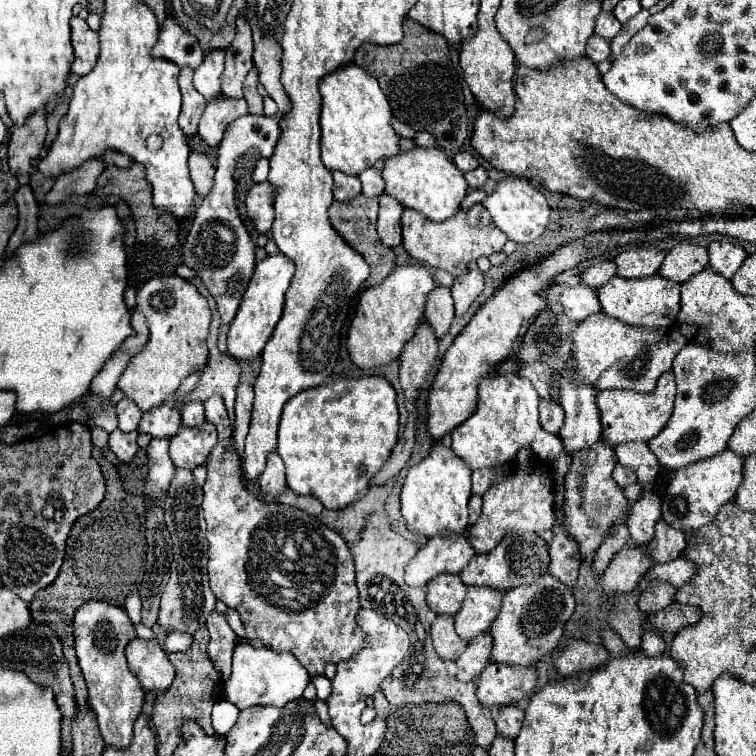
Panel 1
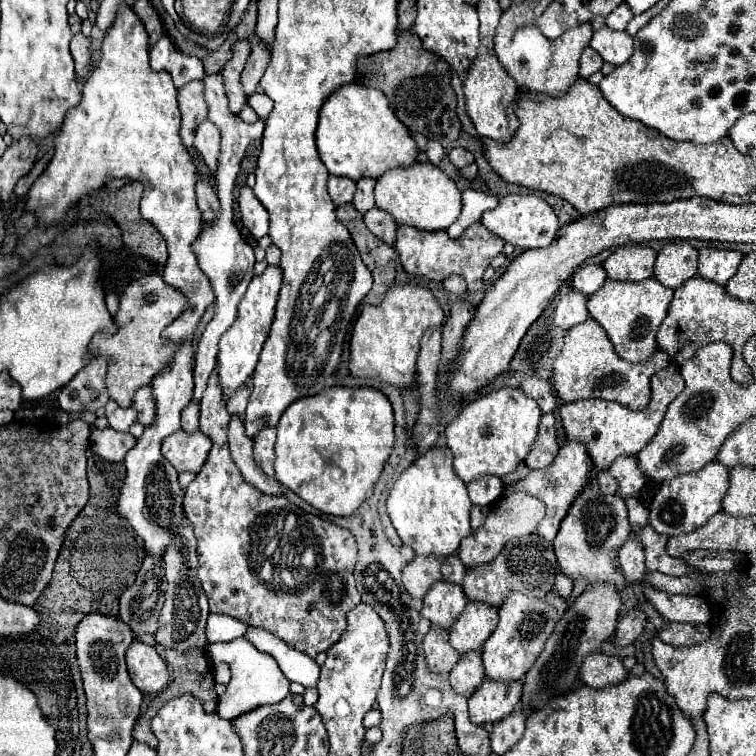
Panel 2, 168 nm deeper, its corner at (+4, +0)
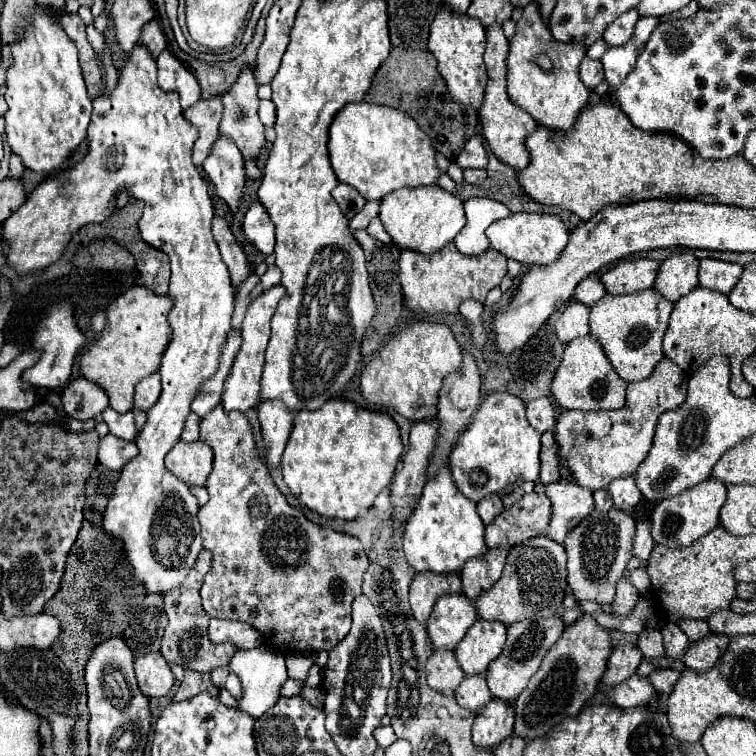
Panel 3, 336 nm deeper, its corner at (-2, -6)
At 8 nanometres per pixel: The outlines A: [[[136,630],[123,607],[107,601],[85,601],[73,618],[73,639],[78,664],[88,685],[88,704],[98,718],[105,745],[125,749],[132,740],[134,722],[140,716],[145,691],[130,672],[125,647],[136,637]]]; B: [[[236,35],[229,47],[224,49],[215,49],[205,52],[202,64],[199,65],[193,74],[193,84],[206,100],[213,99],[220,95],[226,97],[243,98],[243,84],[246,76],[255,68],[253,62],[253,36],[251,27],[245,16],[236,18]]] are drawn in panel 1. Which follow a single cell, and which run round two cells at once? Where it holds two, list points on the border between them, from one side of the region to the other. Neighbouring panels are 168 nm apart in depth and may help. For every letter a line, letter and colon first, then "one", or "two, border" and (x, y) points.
A: one
B: two, border (225, 50), (224, 68), (219, 77), (220, 91), (222, 93)

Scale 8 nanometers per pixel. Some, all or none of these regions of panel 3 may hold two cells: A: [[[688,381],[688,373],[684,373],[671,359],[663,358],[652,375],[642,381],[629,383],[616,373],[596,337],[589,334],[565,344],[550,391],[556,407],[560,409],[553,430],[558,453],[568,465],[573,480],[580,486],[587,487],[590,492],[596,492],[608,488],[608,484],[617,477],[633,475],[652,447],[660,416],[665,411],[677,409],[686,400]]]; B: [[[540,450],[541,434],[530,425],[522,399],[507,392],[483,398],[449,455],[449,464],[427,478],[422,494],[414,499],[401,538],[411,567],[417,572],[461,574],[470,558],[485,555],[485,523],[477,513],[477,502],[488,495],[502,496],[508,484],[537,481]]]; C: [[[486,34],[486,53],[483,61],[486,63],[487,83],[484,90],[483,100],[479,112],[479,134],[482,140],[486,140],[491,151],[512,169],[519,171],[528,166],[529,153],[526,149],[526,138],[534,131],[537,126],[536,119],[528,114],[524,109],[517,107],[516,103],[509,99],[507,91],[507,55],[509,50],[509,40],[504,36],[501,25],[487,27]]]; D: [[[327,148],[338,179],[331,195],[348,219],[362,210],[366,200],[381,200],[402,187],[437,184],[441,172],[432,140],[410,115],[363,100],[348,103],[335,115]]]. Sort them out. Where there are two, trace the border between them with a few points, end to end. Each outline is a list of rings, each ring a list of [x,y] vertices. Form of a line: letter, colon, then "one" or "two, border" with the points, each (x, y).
A: two, border (629, 383), (625, 391), (626, 403), (621, 408), (560, 410)
B: two, border (449, 464), (451, 478), (456, 487), (467, 498), (476, 502)
C: one
D: two, border (338, 182), (351, 184), (367, 199)

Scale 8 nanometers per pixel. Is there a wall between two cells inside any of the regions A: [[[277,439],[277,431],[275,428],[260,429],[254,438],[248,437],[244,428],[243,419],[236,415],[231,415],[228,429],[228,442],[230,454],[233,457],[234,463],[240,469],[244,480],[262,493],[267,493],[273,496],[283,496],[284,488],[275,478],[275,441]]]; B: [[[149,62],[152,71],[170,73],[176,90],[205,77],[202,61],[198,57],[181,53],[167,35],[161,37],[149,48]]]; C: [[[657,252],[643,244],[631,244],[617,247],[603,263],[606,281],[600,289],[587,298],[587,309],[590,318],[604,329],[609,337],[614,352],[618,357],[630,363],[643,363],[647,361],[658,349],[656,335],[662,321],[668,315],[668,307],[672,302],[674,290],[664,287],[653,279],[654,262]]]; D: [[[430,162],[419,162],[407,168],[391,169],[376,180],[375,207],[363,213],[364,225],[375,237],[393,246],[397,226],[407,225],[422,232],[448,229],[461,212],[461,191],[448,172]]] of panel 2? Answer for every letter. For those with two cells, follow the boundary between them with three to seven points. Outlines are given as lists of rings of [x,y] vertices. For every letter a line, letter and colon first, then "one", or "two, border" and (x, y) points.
A: two, border (253, 438), (253, 458), (264, 472), (274, 478)
B: one
C: two, border (652, 277), (635, 281), (606, 278)
D: two, border (375, 205), (377, 208), (384, 210), (397, 225)

